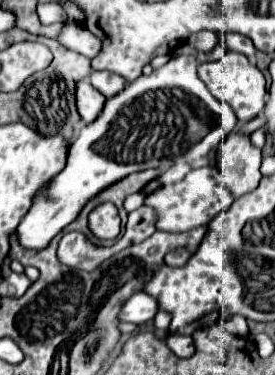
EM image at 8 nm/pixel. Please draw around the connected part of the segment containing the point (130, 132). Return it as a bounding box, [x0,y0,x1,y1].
[18,56,238,250]

